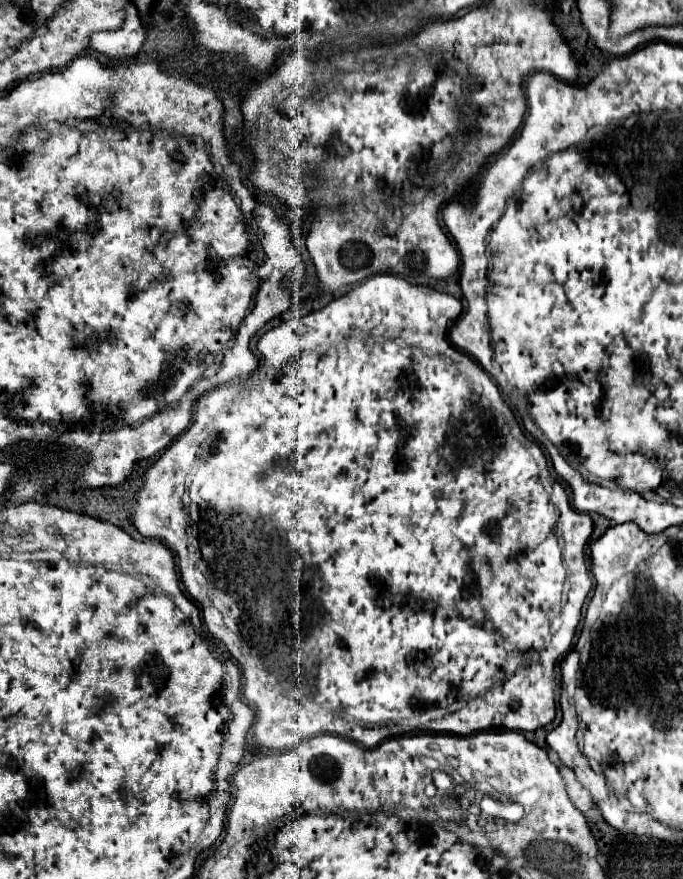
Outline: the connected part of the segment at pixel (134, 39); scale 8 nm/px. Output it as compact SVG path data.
M128 3L124 27L118 29L118 31L94 33L92 39L90 39L90 47L94 51L106 55L108 59L116 61L116 59L134 57L140 51L144 39L146 39L146 31L140 23L138 11L136 11L134 3Z

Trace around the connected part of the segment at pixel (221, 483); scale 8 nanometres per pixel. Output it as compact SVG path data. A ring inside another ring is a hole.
M374 275L372 279L368 279L366 283L362 283L360 287L352 289L350 293L334 299L332 303L328 303L324 309L320 311L314 311L310 313L306 319L292 319L292 321L284 321L282 325L274 327L274 329L268 329L262 337L268 337L262 341L262 337L258 339L258 347L266 347L266 361L264 365L260 365L254 373L254 379L240 379L240 381L234 381L234 383L226 383L226 385L220 385L208 393L204 393L198 401L196 401L196 411L194 411L194 423L202 423L202 427L188 427L184 433L178 435L172 445L168 446L168 449L160 455L160 458L146 473L146 483L140 491L140 497L138 497L138 503L136 503L136 517L134 517L134 525L136 529L140 531L140 535L144 537L154 537L158 541L162 541L168 549L176 557L178 557L178 565L176 562L176 573L178 578L182 575L182 581L184 586L180 586L183 593L189 599L194 599L196 605L198 605L201 614L204 615L204 621L206 621L206 627L208 635L212 637L214 643L221 643L226 645L230 656L234 657L236 661L231 657L232 662L238 667L241 672L241 689L242 689L242 676L243 676L243 689L240 695L242 699L248 699L248 703L254 710L255 721L248 732L246 738L246 748L250 748L254 754L254 760L260 759L260 757L268 757L268 755L280 755L280 753L286 753L290 751L292 747L296 747L302 739L310 739L310 737L316 737L316 735L324 735L324 733L332 733L332 735L342 735L342 737L348 737L364 747L376 747L380 741L392 737L392 735L402 735L402 733L412 733L412 731L438 731L438 733L456 733L456 735L470 735L470 733L476 733L476 731L494 731L494 729L500 729L500 731L534 731L538 727L544 727L548 723L552 723L552 719L556 717L556 703L554 703L554 689L556 689L556 667L560 663L560 659L564 657L567 652L572 649L572 642L574 638L574 631L582 618L581 609L583 603L593 585L593 577L589 573L589 569L586 565L585 546L588 543L588 537L592 533L592 519L590 515L586 513L576 513L576 510L572 509L568 496L560 483L553 478L548 470L547 460L542 450L538 447L538 444L529 439L524 431L516 425L516 421L510 421L514 419L514 415L510 413L510 409L506 407L506 403L502 401L500 393L498 393L498 387L494 385L492 379L484 373L484 369L476 363L474 365L474 359L468 357L466 353L462 353L460 349L456 349L450 341L448 341L448 329L450 325L460 317L462 313L462 303L448 295L448 293L438 293L434 289L428 289L428 287L414 287L410 283L406 283L402 277L394 277L394 275ZM466 367L476 367L478 369L478 383L474 379L470 379L466 375ZM184 496L189 496L192 499L192 503L198 507L198 521L190 521L190 537L192 539L198 539L198 535L202 535L202 531L206 531L206 519L218 519L218 531L220 531L220 543L218 543L218 559L220 559L220 571L218 573L210 573L206 571L206 567L202 567L198 571L198 575L202 577L196 577L196 569L198 569L198 563L194 563L189 556L188 538L187 538L187 523L188 516L186 511L186 504L184 503ZM504 561L510 561L512 567L508 567ZM418 715L430 715L432 721L400 721L400 719L414 719Z

